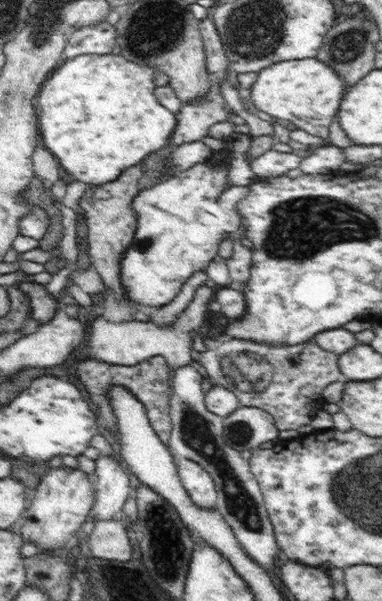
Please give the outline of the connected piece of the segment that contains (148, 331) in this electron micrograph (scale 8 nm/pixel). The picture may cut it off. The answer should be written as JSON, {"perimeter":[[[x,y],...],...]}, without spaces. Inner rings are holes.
{"perimeter":[[[207,284],[197,288],[192,301],[188,307],[178,313],[178,319],[166,327],[156,325],[154,322],[129,321],[114,323],[98,316],[91,323],[90,331],[90,351],[94,358],[120,367],[140,364],[142,361],[150,359],[162,352],[169,369],[176,370],[180,367],[189,365],[194,361],[191,357],[191,338],[190,331],[199,329],[204,321],[204,316],[209,311],[208,303],[215,297],[214,289]]]}

